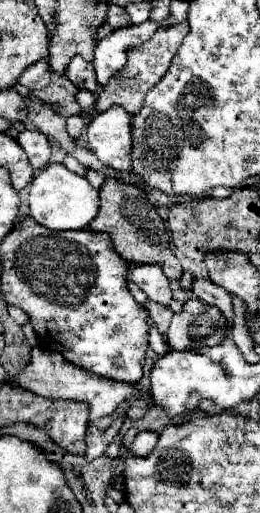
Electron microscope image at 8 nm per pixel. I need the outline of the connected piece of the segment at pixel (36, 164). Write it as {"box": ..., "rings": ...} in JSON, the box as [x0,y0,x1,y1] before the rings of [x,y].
{"box":[18,130,50,170],"rings":[[[22,130],[18,134],[18,144],[24,148],[24,152],[30,158],[30,164],[34,170],[42,170],[50,164],[50,142],[48,138],[38,130]]]}

